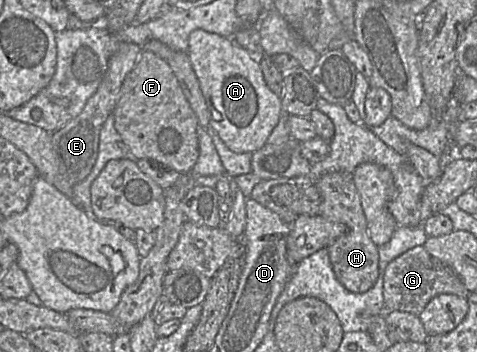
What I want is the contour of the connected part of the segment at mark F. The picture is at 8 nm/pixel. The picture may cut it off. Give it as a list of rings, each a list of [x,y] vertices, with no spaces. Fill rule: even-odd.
[[[142,48],[136,64],[123,81],[113,115],[115,129],[137,159],[155,161],[162,169],[171,169],[180,174],[191,173],[199,156],[198,119],[171,67],[162,58]]]

